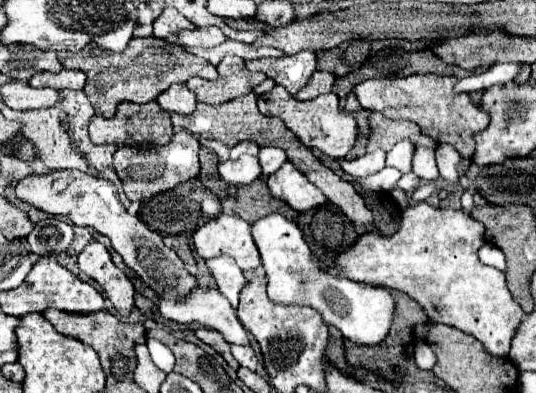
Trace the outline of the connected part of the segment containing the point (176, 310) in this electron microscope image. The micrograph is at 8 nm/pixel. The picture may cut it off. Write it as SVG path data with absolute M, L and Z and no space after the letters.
M197 285L197 289L179 305L173 305L173 301L159 301L159 311L165 319L175 323L199 323L217 329L229 343L249 345L247 331L237 319L237 311L217 289L203 289Z

